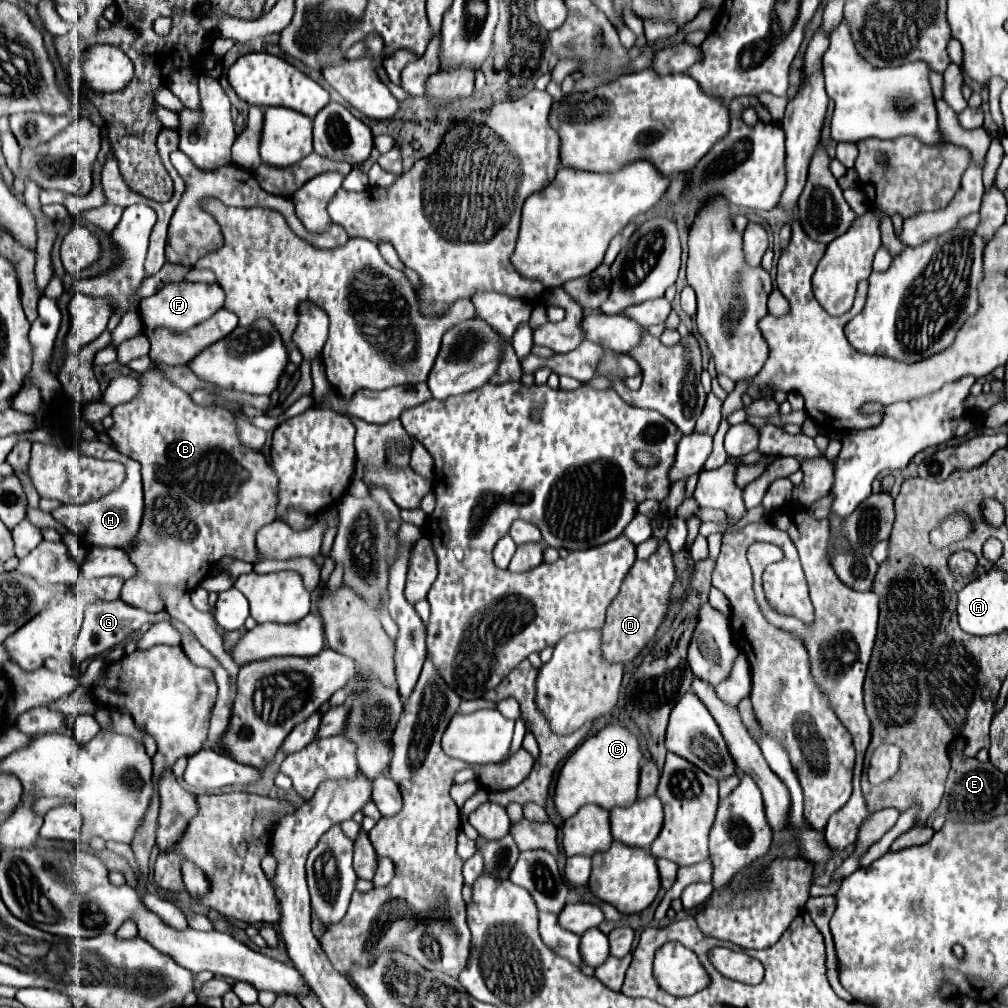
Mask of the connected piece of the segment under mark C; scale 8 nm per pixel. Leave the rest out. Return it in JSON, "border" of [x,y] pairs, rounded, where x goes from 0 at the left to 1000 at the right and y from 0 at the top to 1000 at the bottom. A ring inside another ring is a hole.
{"border":[[[603,718],[589,730],[581,732],[560,756],[550,798],[558,812],[565,812],[573,806],[575,800],[593,798],[601,804],[609,800],[623,800],[633,794],[633,776],[635,776],[635,758],[637,758],[637,744],[633,732],[615,718]]]}

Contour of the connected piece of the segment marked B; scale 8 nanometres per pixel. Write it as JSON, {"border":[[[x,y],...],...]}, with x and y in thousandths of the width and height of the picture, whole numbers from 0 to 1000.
{"border":[[[220,306],[202,321],[196,321],[183,331],[171,331],[167,327],[147,329],[145,333],[151,341],[149,355],[153,361],[137,373],[139,389],[129,399],[117,401],[111,407],[113,423],[107,427],[107,433],[113,437],[117,448],[139,458],[145,498],[135,548],[131,550],[131,558],[137,562],[139,569],[123,579],[119,593],[133,603],[143,603],[145,607],[157,607],[163,603],[161,595],[155,591],[157,579],[173,579],[190,587],[206,571],[212,558],[222,552],[250,560],[256,558],[258,550],[254,546],[252,530],[264,518],[270,518],[274,508],[274,470],[260,448],[246,446],[236,438],[230,409],[223,404],[222,411],[220,403],[204,405],[190,399],[190,395],[181,385],[173,383],[157,365],[159,361],[185,363],[198,351],[198,347],[226,333],[232,327],[232,317],[232,310]]]}

